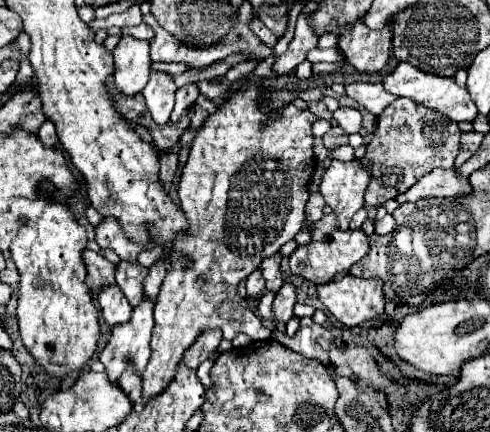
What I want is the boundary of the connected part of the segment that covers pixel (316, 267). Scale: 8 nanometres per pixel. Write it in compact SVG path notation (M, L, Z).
M329 213L313 223L311 241L307 245L299 245L293 251L293 255L289 257L289 271L315 285L323 285L323 283L333 281L339 273L349 271L349 267L353 263L361 261L367 255L367 251L369 251L369 237L361 229L357 229L357 231L337 229L333 213Z

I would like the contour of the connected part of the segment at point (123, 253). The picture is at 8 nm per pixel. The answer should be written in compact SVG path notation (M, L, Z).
M105 217L97 227L95 227L95 241L99 243L101 249L111 249L115 251L123 261L135 261L137 255L143 251L141 245L131 243L125 233L121 233L121 227L117 227L117 219Z

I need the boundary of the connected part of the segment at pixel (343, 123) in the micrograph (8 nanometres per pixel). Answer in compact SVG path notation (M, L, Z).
M339 107L335 113L333 113L335 121L339 123L339 127L345 131L345 133L357 133L361 129L361 113L357 109L351 109L351 107Z

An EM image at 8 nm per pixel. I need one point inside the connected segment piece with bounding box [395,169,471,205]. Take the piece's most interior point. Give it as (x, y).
(440, 183)

